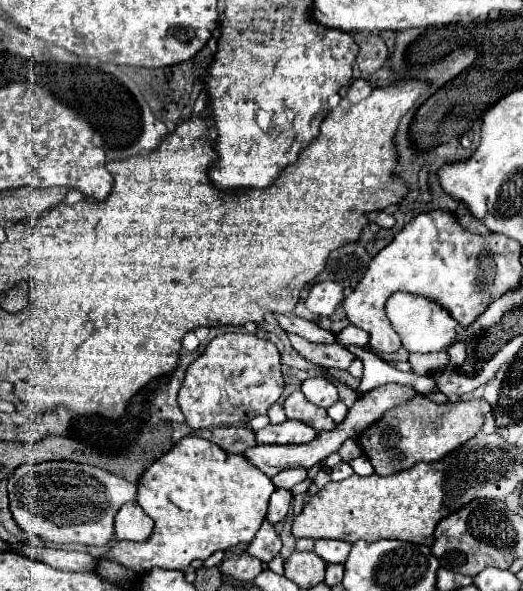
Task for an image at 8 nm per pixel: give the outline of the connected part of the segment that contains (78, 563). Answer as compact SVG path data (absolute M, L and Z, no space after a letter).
M44 549L40 559L46 561L50 567L64 569L64 571L90 571L96 567L96 557L80 551L64 551L64 549Z

